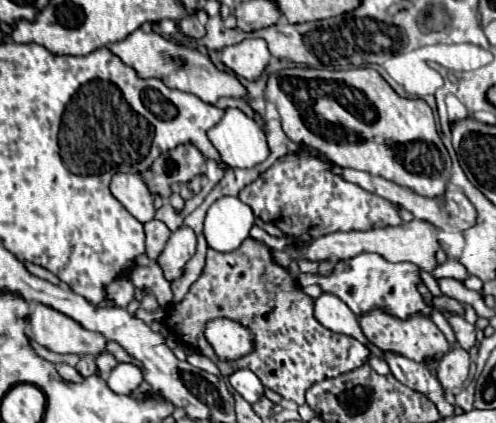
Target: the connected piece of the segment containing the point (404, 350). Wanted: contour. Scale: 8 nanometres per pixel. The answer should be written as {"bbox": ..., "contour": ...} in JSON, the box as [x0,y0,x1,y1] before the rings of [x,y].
{"bbox":[358,309,450,369],"contour":[[[372,309],[358,317],[360,329],[366,335],[366,339],[376,345],[382,351],[392,351],[396,355],[404,355],[408,359],[414,359],[422,363],[424,359],[432,359],[428,363],[430,369],[438,365],[438,359],[450,351],[450,345],[444,337],[444,333],[434,325],[434,321],[428,315],[412,315],[412,319],[396,319],[396,315],[388,315],[384,309]]]}

